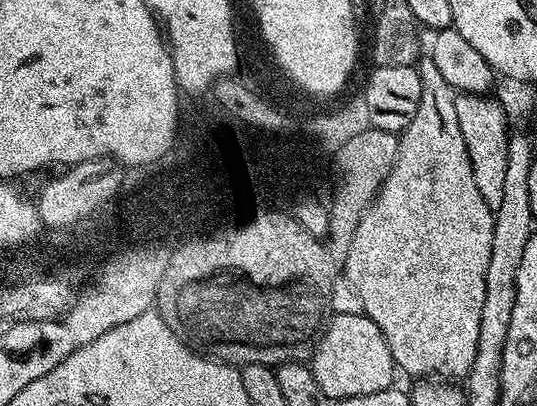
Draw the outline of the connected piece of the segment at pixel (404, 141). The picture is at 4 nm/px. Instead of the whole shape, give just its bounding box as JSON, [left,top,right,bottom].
[342,55,496,382]

